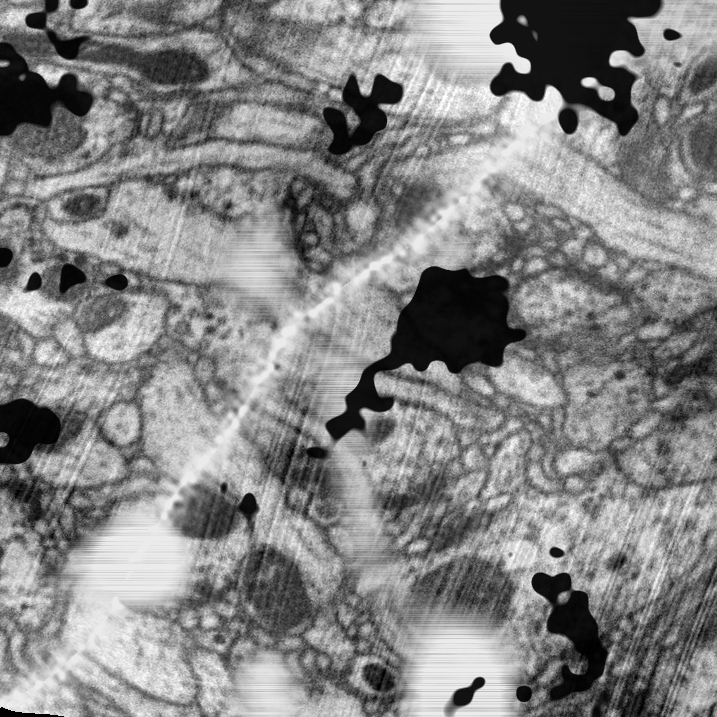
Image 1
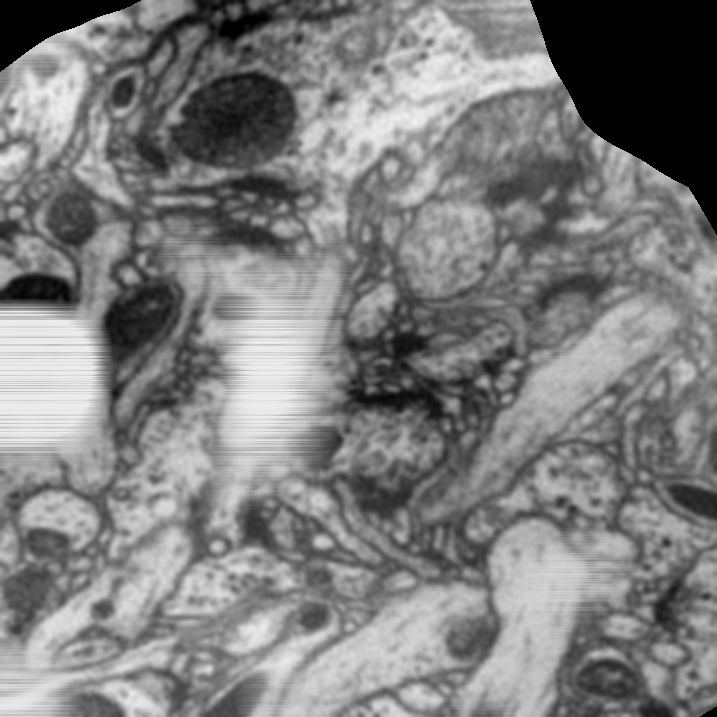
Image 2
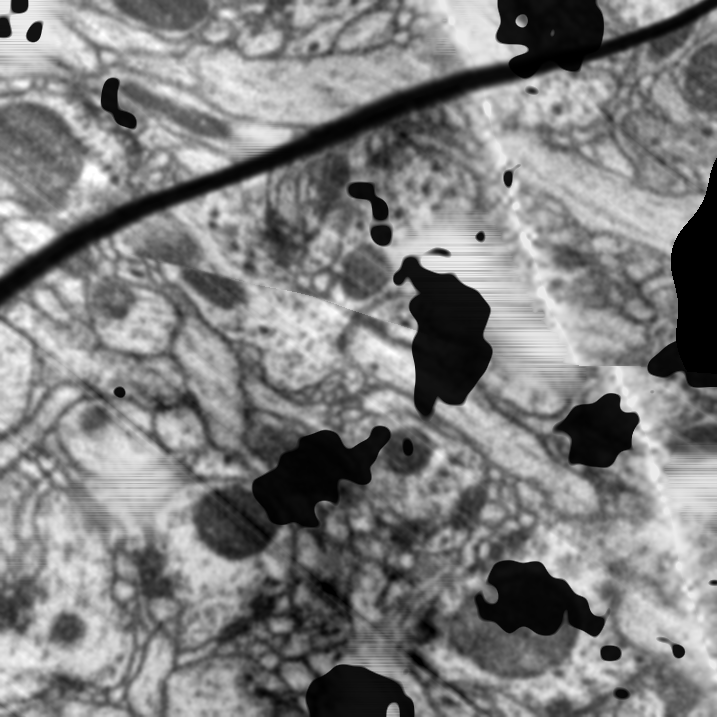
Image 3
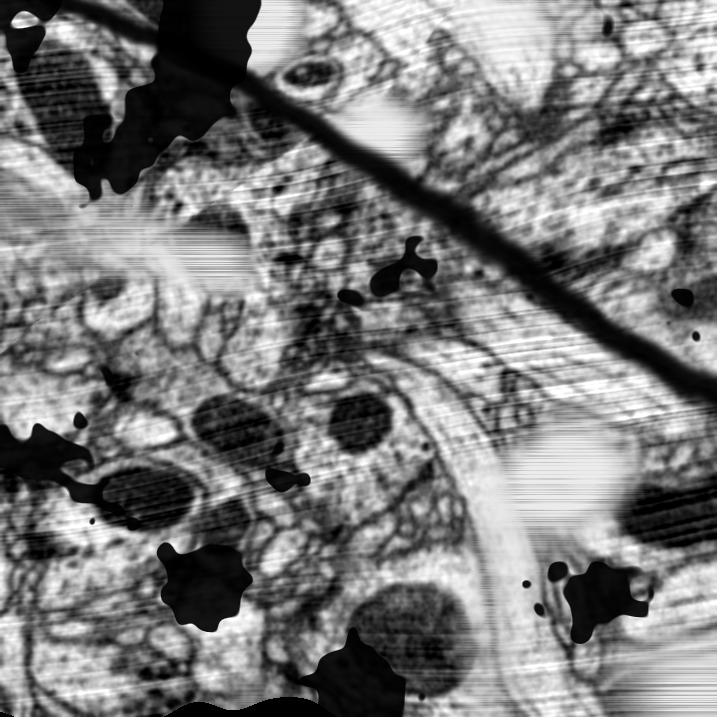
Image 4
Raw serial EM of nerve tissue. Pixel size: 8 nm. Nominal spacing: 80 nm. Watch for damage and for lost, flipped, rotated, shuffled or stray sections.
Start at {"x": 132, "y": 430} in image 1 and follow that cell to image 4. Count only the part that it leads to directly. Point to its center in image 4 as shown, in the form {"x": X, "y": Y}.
{"x": 137, "y": 428}

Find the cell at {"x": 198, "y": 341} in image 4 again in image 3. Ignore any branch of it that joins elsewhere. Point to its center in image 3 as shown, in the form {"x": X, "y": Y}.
{"x": 266, "y": 399}

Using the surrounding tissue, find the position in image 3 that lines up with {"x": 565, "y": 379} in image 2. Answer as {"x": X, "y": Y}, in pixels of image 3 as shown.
{"x": 609, "y": 211}

